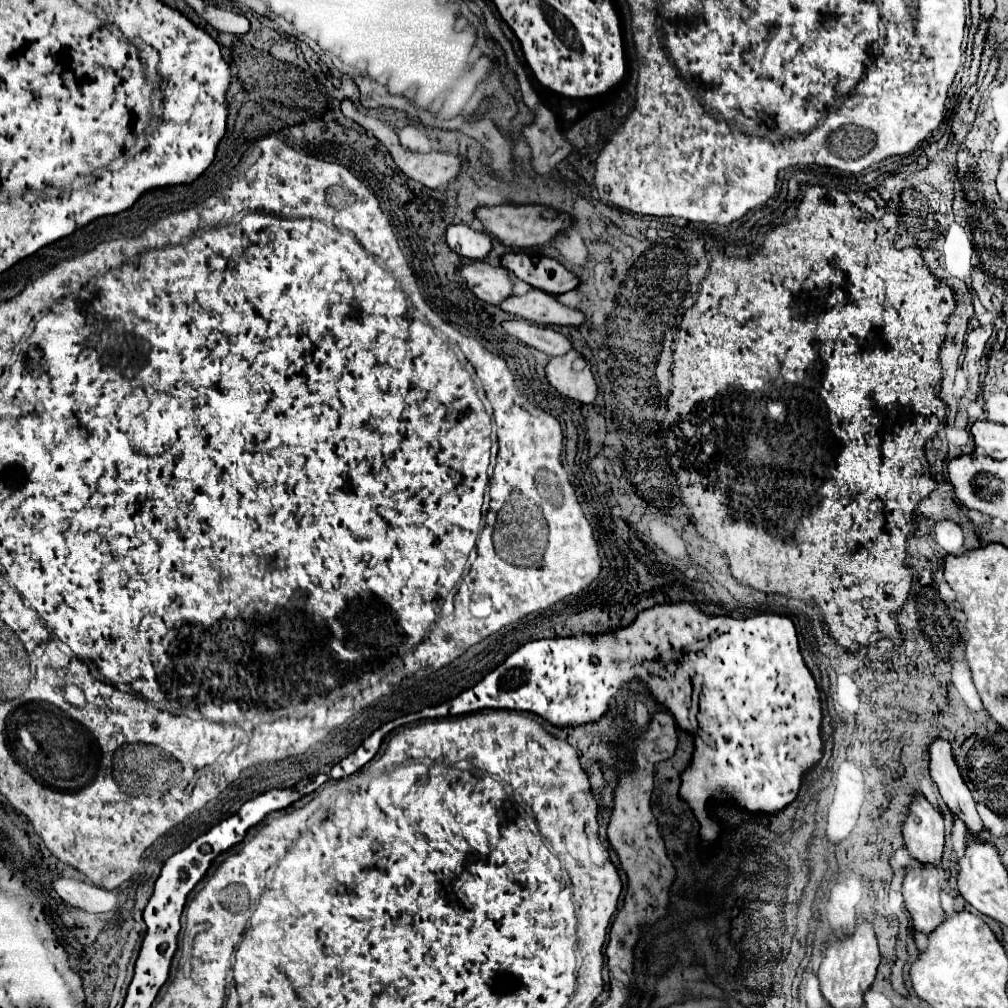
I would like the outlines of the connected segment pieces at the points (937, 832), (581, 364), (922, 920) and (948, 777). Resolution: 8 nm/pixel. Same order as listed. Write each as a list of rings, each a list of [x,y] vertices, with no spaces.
[[[920,792],[912,794],[912,802],[902,824],[902,836],[912,858],[922,864],[940,862],[944,846],[944,820]]]
[[[570,350],[566,352],[566,356],[550,358],[544,372],[546,372],[548,384],[556,388],[560,394],[580,400],[584,404],[594,402],[598,388],[596,388],[590,364],[582,360],[580,352]]]
[[[908,874],[904,876],[902,894],[906,900],[906,910],[912,914],[914,928],[930,934],[942,920],[944,910],[940,906],[940,874]]]
[[[936,738],[928,746],[930,756],[930,776],[936,782],[946,806],[964,820],[968,830],[976,836],[984,824],[976,812],[976,800],[972,798],[970,790],[966,788],[958,764],[952,756],[952,746],[948,740]]]

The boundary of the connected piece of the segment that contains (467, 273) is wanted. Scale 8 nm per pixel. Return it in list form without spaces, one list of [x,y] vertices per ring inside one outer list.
[[[484,260],[466,262],[460,266],[460,276],[478,300],[496,306],[510,296],[512,282],[508,278],[508,270],[502,266],[492,266]]]

